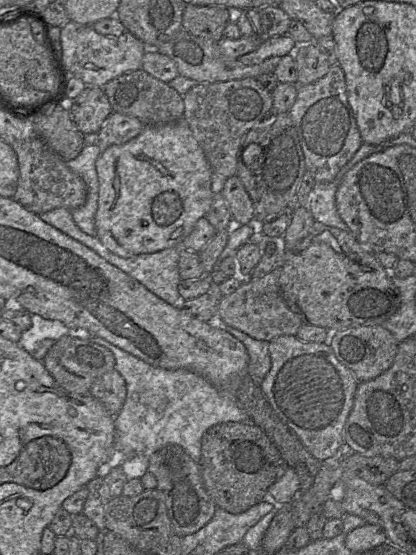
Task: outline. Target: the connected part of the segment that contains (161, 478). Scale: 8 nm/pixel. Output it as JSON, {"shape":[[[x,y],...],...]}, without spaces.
{"shape":[[[168,444],[148,457],[148,471],[157,481],[156,488],[165,496],[168,517],[179,537],[193,534],[204,527],[217,508],[208,494],[199,465],[177,444]]]}

